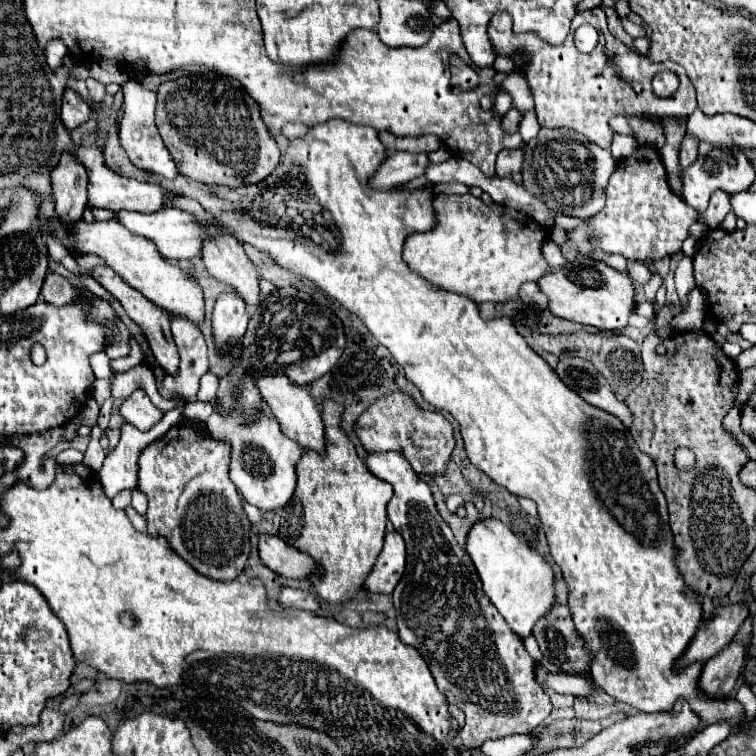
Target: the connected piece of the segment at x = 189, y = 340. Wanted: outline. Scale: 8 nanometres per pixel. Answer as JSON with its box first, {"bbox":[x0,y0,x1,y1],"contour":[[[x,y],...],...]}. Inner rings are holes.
{"bbox":[158,318,210,400],"contour":[[[172,318],[170,326],[180,352],[180,366],[176,374],[164,372],[162,384],[158,384],[158,392],[166,400],[174,400],[174,396],[182,396],[188,400],[196,396],[198,382],[210,368],[208,346],[202,332],[188,320]]]}

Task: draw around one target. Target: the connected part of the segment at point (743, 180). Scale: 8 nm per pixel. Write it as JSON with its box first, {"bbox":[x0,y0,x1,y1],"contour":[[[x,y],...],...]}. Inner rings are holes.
{"bbox":[682,150,754,214],"contour":[[[710,150],[708,154],[704,156],[698,156],[696,162],[692,166],[688,166],[682,174],[682,182],[684,182],[684,190],[682,190],[682,200],[686,204],[690,204],[692,208],[698,210],[698,214],[702,214],[710,202],[710,196],[714,190],[724,190],[728,194],[736,194],[736,192],[742,192],[742,190],[748,190],[750,184],[754,182],[754,168],[750,164],[750,160],[736,152],[734,154],[736,162],[730,164],[730,154],[722,152],[722,150]]]}

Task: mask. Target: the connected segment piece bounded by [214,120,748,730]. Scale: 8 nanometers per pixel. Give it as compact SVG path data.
M330 120L330 122L324 122L324 124L314 124L314 126L308 128L306 136L294 138L294 140L288 142L286 154L282 156L278 168L266 180L256 184L258 192L254 196L246 194L236 210L226 210L214 220L222 228L224 234L228 232L238 242L252 244L254 248L266 252L278 266L282 266L282 268L286 268L286 270L290 270L290 272L294 272L302 278L312 280L322 290L326 290L334 300L338 300L346 310L356 314L364 322L364 326L372 332L372 336L390 350L394 360L402 366L406 378L422 392L424 400L428 404L436 406L436 408L448 410L456 418L456 422L460 424L464 448L466 448L470 462L478 470L482 470L486 476L490 476L498 486L512 492L514 496L524 496L524 498L530 498L538 504L540 522L542 522L542 528L544 528L546 538L548 538L550 554L552 554L554 562L562 568L564 578L566 578L568 588L570 588L568 606L572 610L574 624L576 624L578 632L582 634L582 638L586 640L588 648L594 654L590 674L592 674L592 680L596 682L596 686L600 690L604 690L606 694L610 694L618 702L626 702L626 704L634 706L640 712L668 712L668 710L672 710L672 706L676 704L678 698L684 698L684 700L688 700L690 708L698 714L702 726L710 726L714 722L724 720L732 726L732 730L746 728L748 720L746 720L744 708L738 700L710 698L708 694L702 692L698 680L700 680L704 664L690 664L690 668L682 668L682 672L674 672L674 660L678 660L678 656L682 656L682 652L686 652L690 640L694 638L694 632L698 630L698 624L700 624L700 618L702 618L702 604L698 600L698 594L692 592L692 588L684 582L682 574L678 572L678 566L674 564L676 546L674 546L674 538L672 538L670 524L668 524L666 500L664 500L664 494L658 486L656 466L654 466L652 458L646 456L642 450L638 450L634 438L630 436L630 432L622 426L622 422L616 416L606 414L604 410L598 410L596 406L586 404L576 392L572 392L566 384L562 384L562 380L558 378L554 368L550 368L548 362L526 344L526 340L516 332L516 328L514 328L514 324L508 316L484 320L480 316L478 304L474 300L470 300L468 296L448 292L444 288L430 284L428 280L424 280L422 276L418 276L414 270L410 270L404 264L404 260L402 260L404 240L414 232L428 232L438 224L438 220L434 216L434 206L432 206L434 194L428 188L416 188L412 192L404 190L404 186L394 186L390 190L370 188L368 182L372 180L374 172L380 168L382 160L386 160L386 148L378 140L378 132L374 128L356 126L356 124L350 124L350 122L344 122L344 120Z

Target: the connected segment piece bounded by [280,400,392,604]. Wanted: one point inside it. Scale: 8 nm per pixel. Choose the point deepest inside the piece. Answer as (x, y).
(337, 515)

